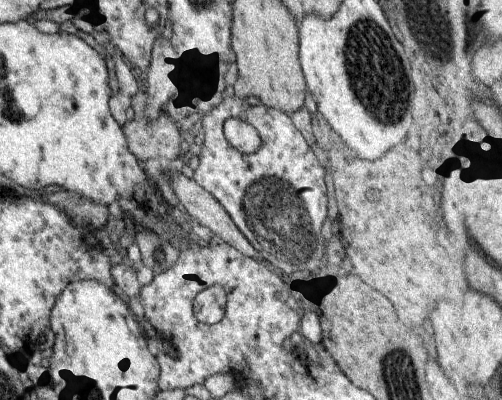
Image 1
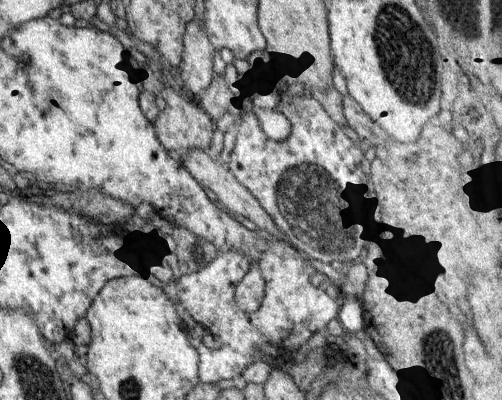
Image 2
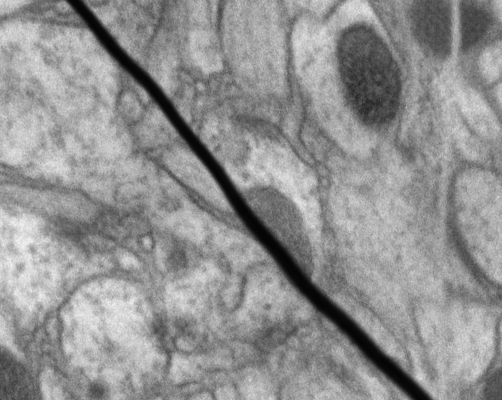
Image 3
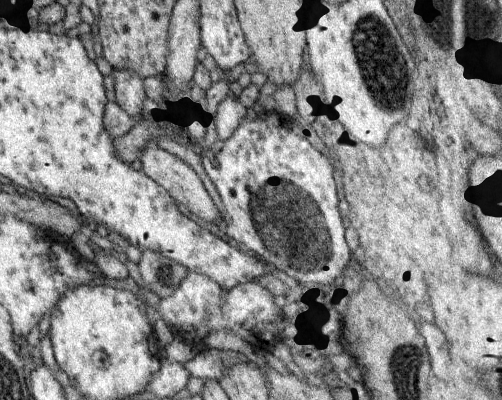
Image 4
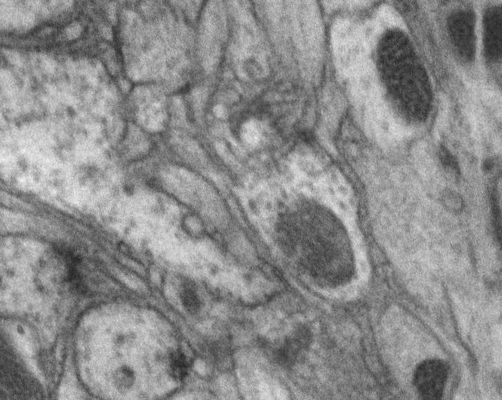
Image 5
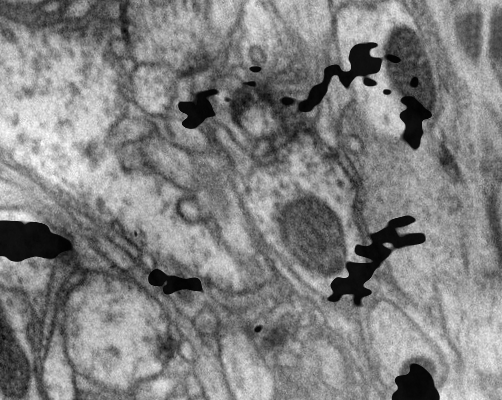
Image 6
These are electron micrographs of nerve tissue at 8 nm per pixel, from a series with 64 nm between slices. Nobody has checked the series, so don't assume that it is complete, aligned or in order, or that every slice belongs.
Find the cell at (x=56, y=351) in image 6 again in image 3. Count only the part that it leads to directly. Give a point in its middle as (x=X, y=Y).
(x=55, y=398)

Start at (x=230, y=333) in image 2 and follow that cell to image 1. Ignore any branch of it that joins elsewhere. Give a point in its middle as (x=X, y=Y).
(x=249, y=339)

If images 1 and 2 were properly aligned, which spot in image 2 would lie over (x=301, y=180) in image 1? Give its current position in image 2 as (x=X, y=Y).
(x=333, y=166)

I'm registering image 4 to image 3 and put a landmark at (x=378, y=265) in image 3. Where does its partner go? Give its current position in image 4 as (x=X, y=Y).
(x=395, y=251)

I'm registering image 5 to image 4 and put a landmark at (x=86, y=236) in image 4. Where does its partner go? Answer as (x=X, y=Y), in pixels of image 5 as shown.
(x=108, y=254)

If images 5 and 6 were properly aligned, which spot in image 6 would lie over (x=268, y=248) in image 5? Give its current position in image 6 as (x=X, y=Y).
(x=262, y=237)

